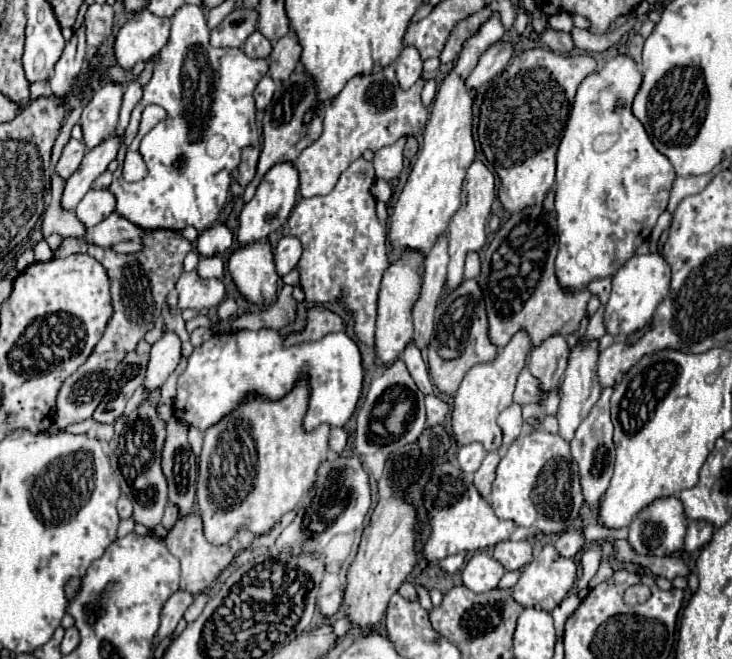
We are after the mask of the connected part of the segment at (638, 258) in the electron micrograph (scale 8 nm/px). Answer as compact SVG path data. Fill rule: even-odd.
M660 253L634 255L632 259L628 259L612 279L612 293L604 313L606 331L612 335L628 335L644 327L652 319L658 303L666 297L668 285L670 285L670 265Z

